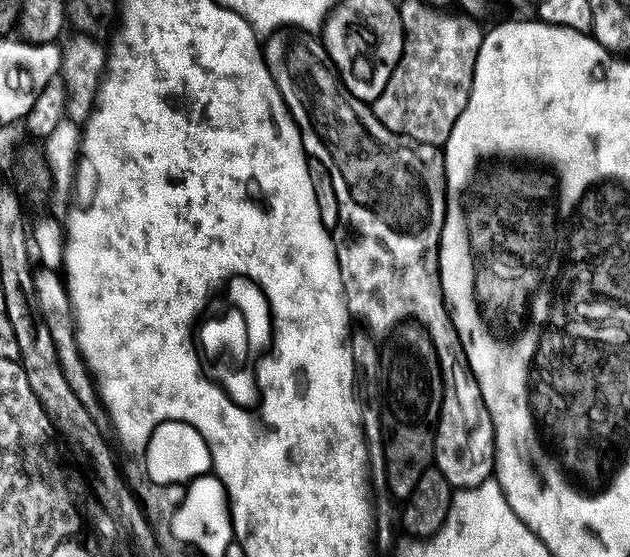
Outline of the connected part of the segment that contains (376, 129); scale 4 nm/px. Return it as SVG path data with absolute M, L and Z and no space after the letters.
M277 30L267 39L264 48L264 61L268 64L270 74L274 78L274 82L278 86L278 90L282 94L282 98L286 102L286 106L290 110L290 114L294 118L294 122L300 127L300 137L302 138L302 146L304 151L313 154L334 154L336 158L340 158L340 166L344 170L344 174L348 176L348 180L354 186L354 194L360 202L382 202L382 218L378 220L376 216L372 216L372 220L368 220L364 224L366 228L366 236L354 236L354 226L350 228L352 232L344 234L344 236L334 236L334 238L342 238L342 246L336 246L336 261L338 262L340 273L342 274L344 297L347 300L349 313L355 318L359 318L368 326L369 330L382 336L394 329L400 322L409 317L416 318L428 334L428 338L436 351L436 359L439 360L442 375L444 378L444 397L440 403L440 417L436 423L436 450L434 453L434 466L442 474L442 478L446 478L446 482L452 485L453 489L469 488L470 486L478 486L482 482L486 482L493 475L496 467L496 443L494 442L494 426L490 422L490 414L486 410L486 402L482 398L482 390L478 390L478 382L474 378L474 374L470 370L470 366L464 357L464 351L460 345L460 339L457 338L456 332L452 329L451 321L447 319L447 309L443 305L443 296L439 288L439 254L440 254L440 235L442 234L442 222L446 218L446 166L444 165L443 151L437 145L423 144L418 140L412 140L408 136L400 136L394 130L390 130L386 126L382 126L382 122L378 122L378 118L372 113L371 107L365 101L354 98L354 94L350 94L346 90L346 86L340 80L340 74L332 64L332 59L328 57L328 52L324 48L323 43L319 39L316 40L315 35L296 33L292 30L280 31Z

